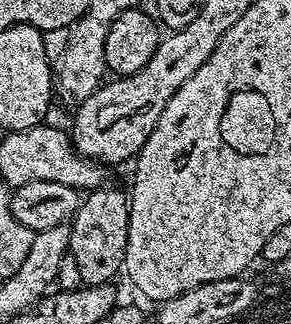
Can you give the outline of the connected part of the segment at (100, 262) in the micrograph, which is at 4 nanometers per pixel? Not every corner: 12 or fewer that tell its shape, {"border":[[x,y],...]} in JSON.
{"border":[[99,187],[81,198],[70,254],[83,286],[126,264],[130,202]]}

